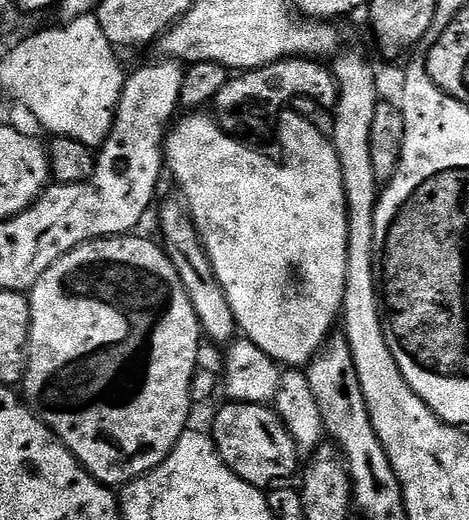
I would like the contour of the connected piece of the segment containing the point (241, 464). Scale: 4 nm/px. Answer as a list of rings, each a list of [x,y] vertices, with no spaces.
[[[228,402],[216,416],[210,427],[210,435],[216,441],[220,456],[246,482],[261,490],[288,482],[296,472],[298,449],[295,438],[280,420],[275,407],[267,404],[244,404]]]

